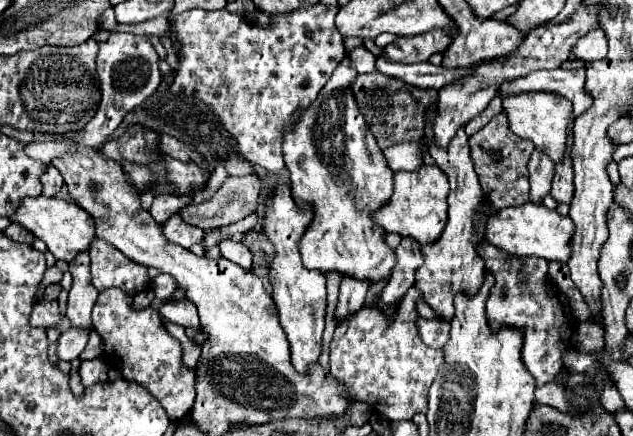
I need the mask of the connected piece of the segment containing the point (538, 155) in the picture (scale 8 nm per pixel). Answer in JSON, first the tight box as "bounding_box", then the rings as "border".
{"bounding_box":[529,149,555,203],"border":[[[535,149],[531,153],[531,159],[529,159],[531,201],[541,203],[541,199],[549,193],[551,181],[553,181],[553,167],[555,167],[555,163],[541,149]]]}

